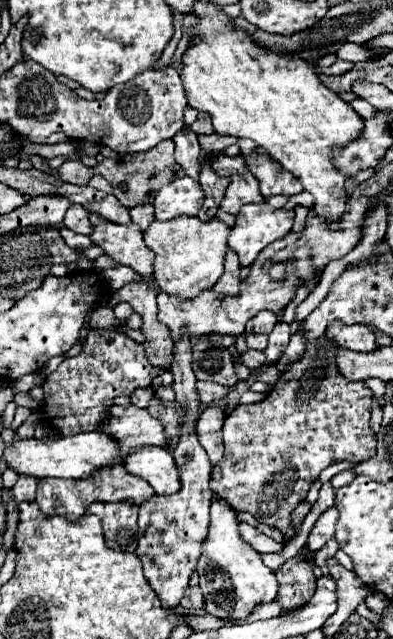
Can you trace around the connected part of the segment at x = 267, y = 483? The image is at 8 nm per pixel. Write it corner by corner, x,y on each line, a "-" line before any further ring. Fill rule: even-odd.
327,335
309,341
305,353
291,363
287,371
281,373
273,385
269,397
255,405
237,405
223,425
223,459
213,465
211,489
217,497
225,499
235,511
249,511
259,523
281,529
285,539
295,535
289,515
291,511
305,501
305,495
311,483
319,473
339,461
367,461
377,455
377,437
369,425
371,411
371,389
363,381
349,381
343,377
335,365
337,343

